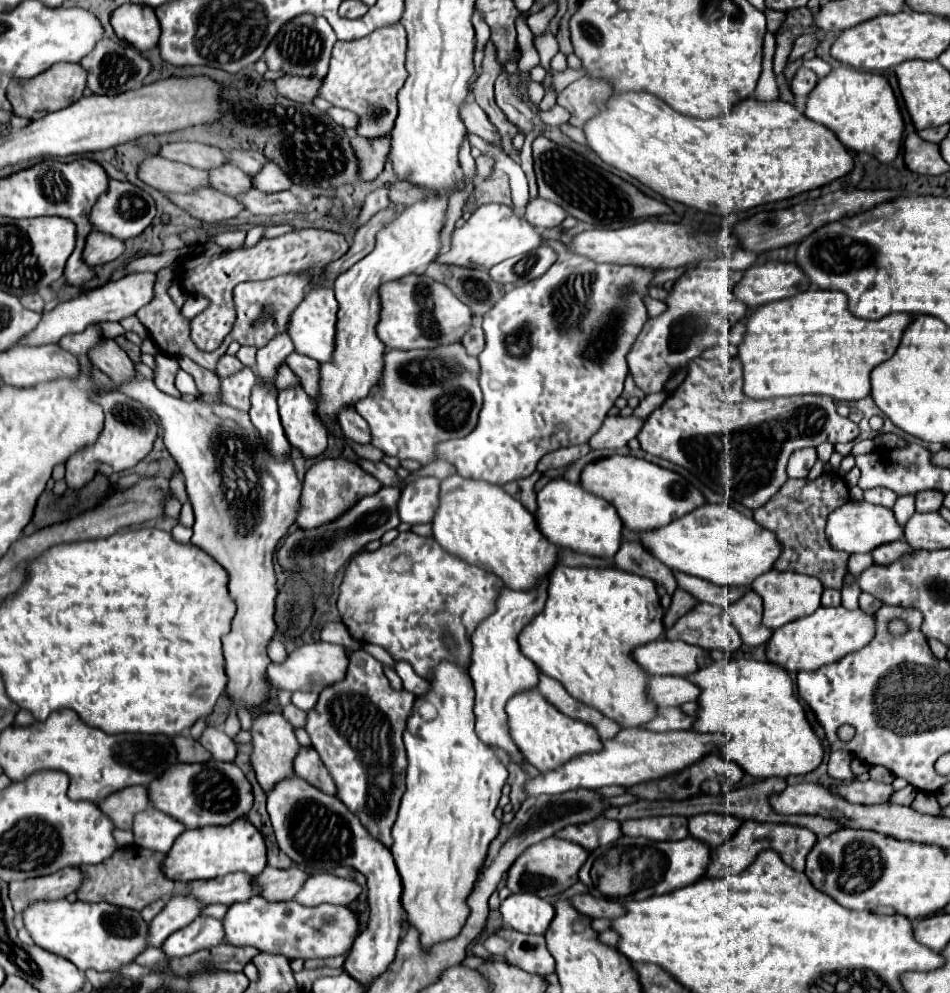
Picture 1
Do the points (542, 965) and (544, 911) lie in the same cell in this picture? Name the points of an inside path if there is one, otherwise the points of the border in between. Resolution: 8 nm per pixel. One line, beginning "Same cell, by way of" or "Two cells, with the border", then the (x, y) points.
Two cells, with the border (503, 927), (511, 928), (515, 931), (524, 934), (544, 935)

